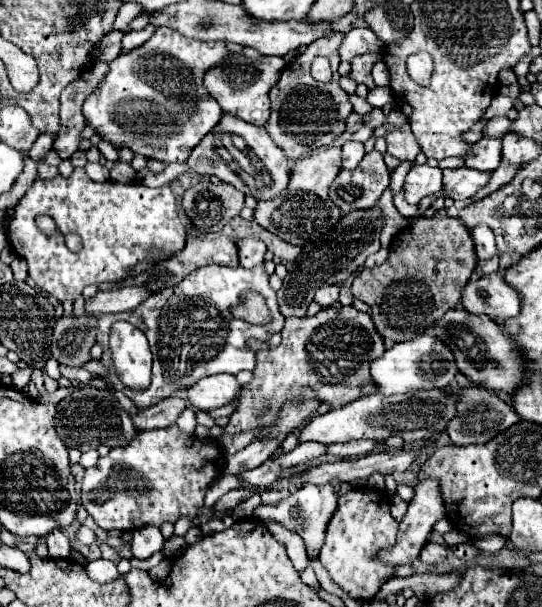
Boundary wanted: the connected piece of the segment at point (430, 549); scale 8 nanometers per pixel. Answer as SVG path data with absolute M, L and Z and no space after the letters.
M427 544L427 546L421 550L421 562L429 564L429 566L441 564L441 562L445 562L445 558L447 558L447 548L445 548L445 546Z

